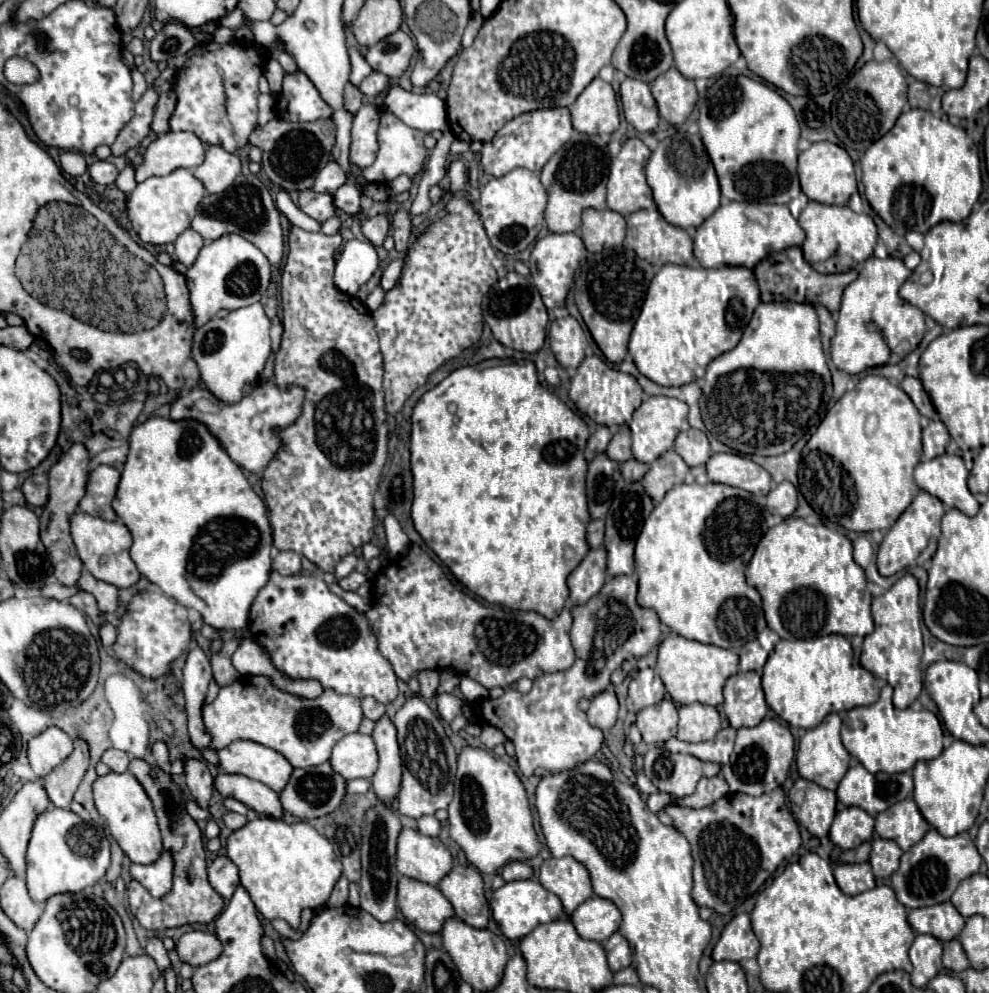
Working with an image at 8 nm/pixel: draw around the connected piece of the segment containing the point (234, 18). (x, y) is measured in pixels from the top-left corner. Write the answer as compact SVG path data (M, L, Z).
M235 9L235 11L231 11L227 17L223 17L223 19L221 19L221 25L231 27L231 29L237 29L237 27L239 27L243 21L245 21L245 19L243 19L241 9Z

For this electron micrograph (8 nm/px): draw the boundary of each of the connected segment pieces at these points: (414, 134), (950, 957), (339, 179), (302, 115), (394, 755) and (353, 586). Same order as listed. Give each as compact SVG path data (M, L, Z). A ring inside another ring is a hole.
M391 113L381 115L381 125L379 125L379 153L377 159L371 167L363 169L363 177L371 183L391 183L399 175L415 177L417 173L423 171L425 159L427 159L427 149L423 145L425 133L407 127L401 119L397 119Z
M957 939L943 943L943 967L949 971L955 971L955 973L969 967L969 959Z
M329 161L325 165L325 169L321 169L321 173L315 177L315 183L311 187L311 191L315 193L329 193L333 195L343 183L345 183L345 173L343 169L335 163L335 161Z
M301 71L285 73L277 105L283 105L277 115L285 121L317 121L331 117L331 107L321 99L315 85Z
M383 715L381 719L375 721L375 729L371 737L379 753L379 767L371 783L377 797L385 803L391 803L401 783L401 753L399 753L399 743L397 743L397 729L393 721L387 715Z
M353 571L351 575L347 575L345 579L339 581L339 587L341 587L343 591L357 591L357 587L359 587L361 583L365 583L365 581L367 581L367 577L365 577L363 573Z

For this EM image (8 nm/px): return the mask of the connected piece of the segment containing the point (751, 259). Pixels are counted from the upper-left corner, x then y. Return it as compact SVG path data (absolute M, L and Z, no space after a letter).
M739 201L723 203L703 225L697 227L695 235L695 257L703 267L741 265L753 269L769 253L783 251L791 245L801 245L805 231L791 215L787 205L749 205Z

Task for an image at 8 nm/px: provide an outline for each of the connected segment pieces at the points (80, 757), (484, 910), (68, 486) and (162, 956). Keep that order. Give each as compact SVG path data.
M77 737L73 753L57 765L47 777L45 777L45 789L55 807L69 807L73 801L73 793L77 791L87 767L89 767L89 745L85 739Z
M455 865L439 881L439 889L451 901L459 919L471 927L487 927L489 905L483 891L483 877L473 865Z
M77 443L73 445L49 471L49 501L43 509L49 511L49 525L41 533L41 541L47 549L49 561L53 565L53 575L67 587L73 587L79 579L79 573L83 569L81 559L77 557L77 549L73 545L73 539L69 535L69 515L75 513L79 499L85 495L85 483L89 475L89 453L85 445Z
M159 937L149 939L149 943L147 943L147 947L145 947L145 953L155 959L155 963L157 963L157 967L159 967L161 971L167 969L167 967L171 967L169 957L167 957L167 949L163 947L163 943L161 943Z

